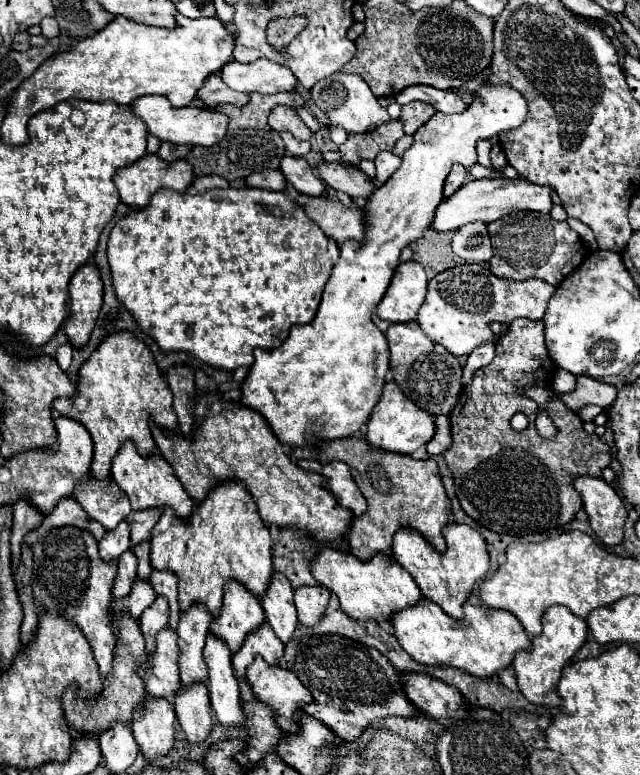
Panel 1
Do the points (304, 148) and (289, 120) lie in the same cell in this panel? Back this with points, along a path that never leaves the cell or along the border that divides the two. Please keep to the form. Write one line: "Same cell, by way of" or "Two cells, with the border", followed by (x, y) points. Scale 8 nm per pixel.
Two cells, with the border (279, 133), (286, 131), (292, 133), (298, 140), (312, 141)

